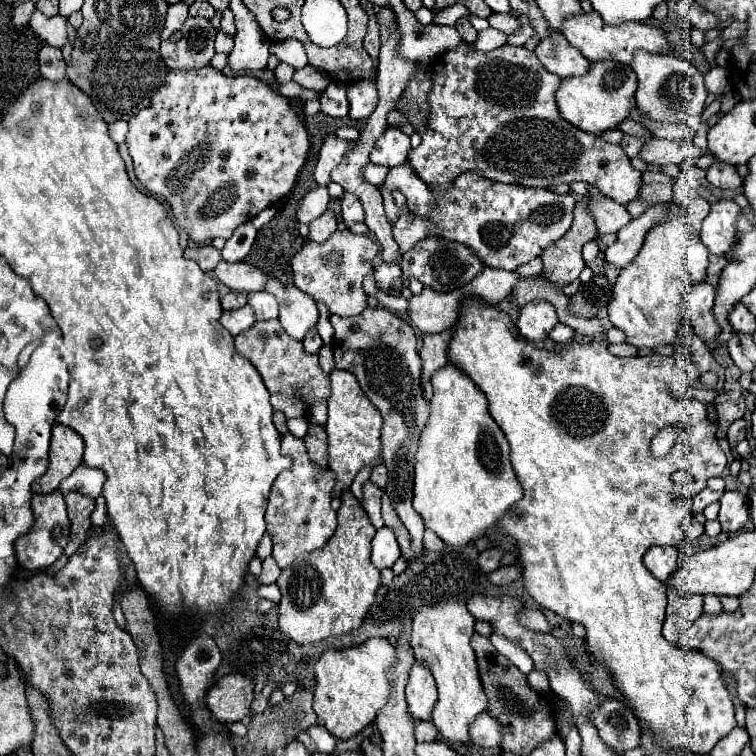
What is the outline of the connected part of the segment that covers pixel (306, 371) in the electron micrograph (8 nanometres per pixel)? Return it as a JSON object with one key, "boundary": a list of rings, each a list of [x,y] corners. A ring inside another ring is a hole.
{"boundary":[[[279,320],[255,322],[253,328],[235,336],[235,348],[239,354],[251,360],[253,366],[259,370],[271,394],[273,408],[283,412],[287,418],[307,416],[309,408],[315,402],[329,400],[331,382],[329,382],[329,376],[319,366],[319,354],[305,352],[303,342],[289,338],[287,332],[281,328]],[[303,400],[305,400],[305,410],[303,410]]]}

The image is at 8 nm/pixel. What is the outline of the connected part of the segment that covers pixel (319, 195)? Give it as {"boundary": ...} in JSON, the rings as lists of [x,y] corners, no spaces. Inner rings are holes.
{"boundary":[[[319,186],[319,188],[307,192],[305,198],[299,202],[297,220],[309,224],[311,220],[315,220],[317,216],[321,216],[327,210],[329,200],[331,200],[331,196],[327,194],[327,188],[325,186]]]}

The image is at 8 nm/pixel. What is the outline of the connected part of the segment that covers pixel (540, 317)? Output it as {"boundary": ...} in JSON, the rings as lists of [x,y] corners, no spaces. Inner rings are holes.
{"boundary":[[[533,300],[521,308],[517,328],[525,340],[543,342],[557,322],[559,320],[557,320],[553,304],[545,300]]]}

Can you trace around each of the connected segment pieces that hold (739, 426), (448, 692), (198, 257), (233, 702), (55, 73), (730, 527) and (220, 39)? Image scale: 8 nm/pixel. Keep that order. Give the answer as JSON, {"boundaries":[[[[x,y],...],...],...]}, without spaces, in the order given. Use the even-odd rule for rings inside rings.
{"boundaries":[[[[745,418],[735,420],[735,422],[729,426],[729,430],[727,430],[727,440],[729,440],[729,446],[731,446],[733,458],[737,458],[737,460],[739,460],[739,456],[737,456],[737,452],[733,450],[733,446],[735,446],[739,440],[745,440],[745,432],[747,432],[747,422],[745,422]]],[[[457,600],[423,608],[413,616],[411,646],[415,658],[425,660],[429,664],[439,690],[439,700],[433,708],[431,720],[439,736],[455,746],[473,744],[469,738],[469,724],[477,718],[477,714],[485,712],[487,708],[487,696],[481,688],[475,654],[473,648],[469,646],[469,640],[473,636],[473,624],[475,624],[473,614],[467,610],[463,602]]],[[[211,244],[187,248],[185,250],[185,256],[187,258],[193,258],[205,272],[211,272],[221,262],[221,252],[215,246],[211,246]]],[[[243,674],[219,678],[207,692],[207,708],[219,722],[239,722],[249,714],[253,700],[253,682]]],[[[43,46],[39,52],[39,66],[41,66],[41,74],[43,78],[51,80],[51,82],[61,82],[67,78],[65,74],[65,60],[61,56],[61,50],[53,48],[53,46]]],[[[725,492],[721,496],[721,510],[719,510],[719,522],[723,526],[723,532],[737,534],[743,530],[747,520],[749,520],[747,496],[741,492]]],[[[219,30],[219,32],[217,32],[217,38],[215,38],[215,50],[229,54],[231,48],[233,48],[233,38],[227,36],[223,30]]]]}

